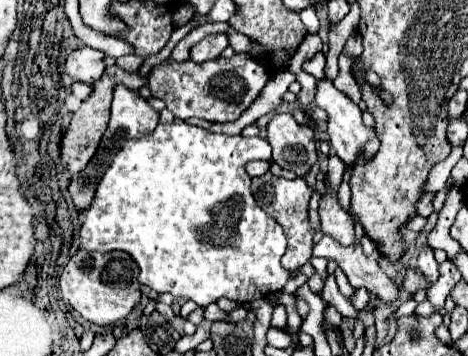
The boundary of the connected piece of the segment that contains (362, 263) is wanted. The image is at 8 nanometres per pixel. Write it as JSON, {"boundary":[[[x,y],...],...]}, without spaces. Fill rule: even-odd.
{"boundary":[[[323,236],[313,248],[313,256],[337,260],[339,268],[347,274],[351,286],[355,286],[355,288],[365,286],[369,292],[377,294],[377,298],[387,304],[391,304],[399,294],[399,288],[381,270],[379,262],[377,262],[377,254],[365,256],[359,244],[345,248],[339,242],[335,242],[333,238]]]}

